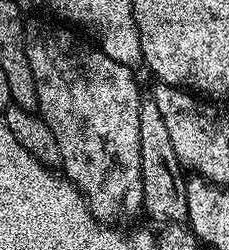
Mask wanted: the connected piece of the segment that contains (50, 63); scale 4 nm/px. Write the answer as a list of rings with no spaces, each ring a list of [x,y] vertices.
[[[30,19],[25,26],[25,49],[27,50],[27,58],[31,62],[31,74],[35,74],[39,115],[50,127],[52,134],[55,136],[55,142],[58,143],[59,154],[61,155],[59,168],[64,179],[72,180],[77,185],[77,189],[81,191],[82,196],[89,204],[89,209],[95,219],[106,226],[121,226],[124,225],[124,220],[133,220],[137,215],[140,217],[145,207],[143,178],[139,170],[139,106],[143,99],[143,93],[141,93],[140,86],[137,85],[136,78],[133,77],[135,75],[134,69],[123,66],[123,62],[115,62],[115,58],[107,58],[107,54],[103,54],[100,48],[89,42],[84,44],[80,40],[82,37],[76,31],[70,30],[68,27],[65,28],[56,28],[53,24],[41,25],[39,21],[33,19]]]

